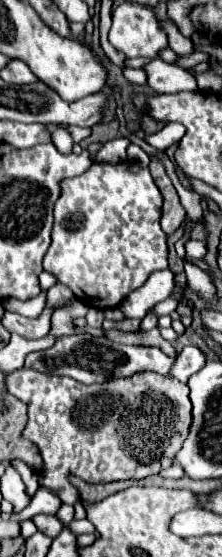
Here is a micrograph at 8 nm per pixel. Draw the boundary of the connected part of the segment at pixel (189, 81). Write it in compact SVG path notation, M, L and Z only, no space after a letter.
M163 59L149 61L143 71L147 73L147 85L155 93L181 93L181 91L197 91L197 81L191 71L169 65Z

